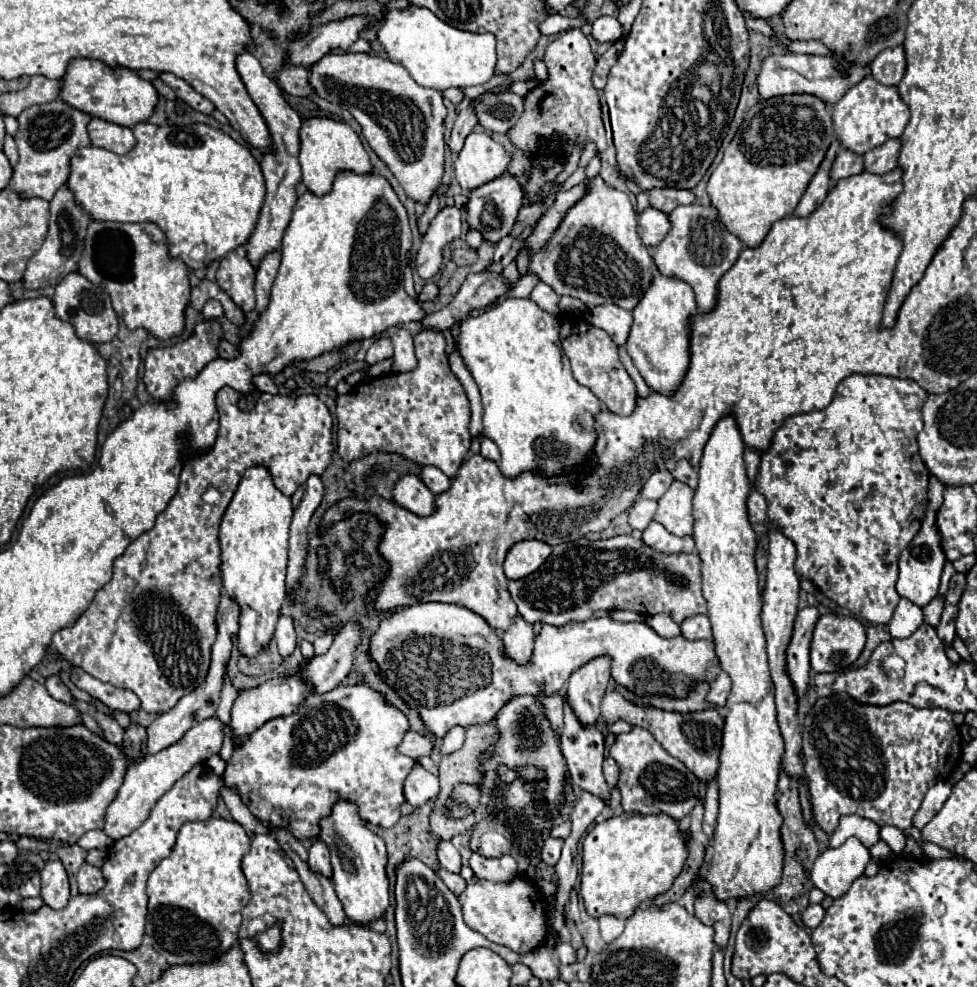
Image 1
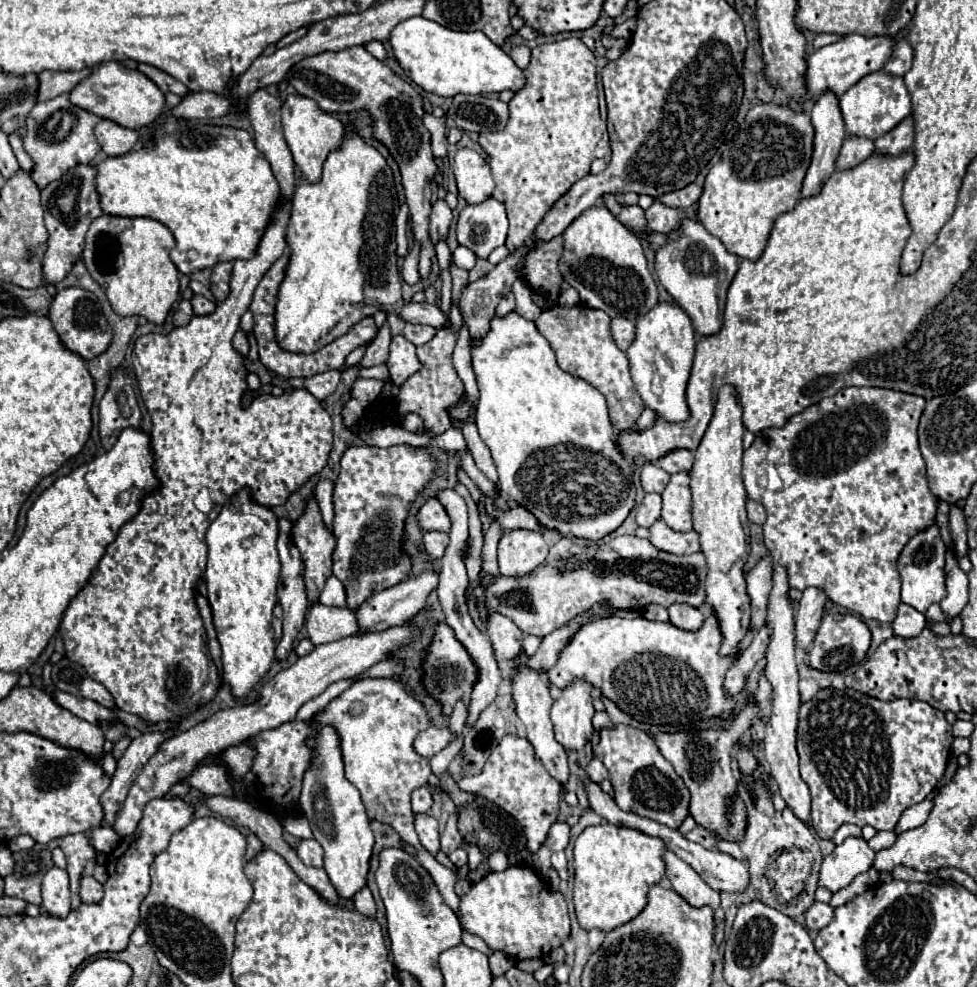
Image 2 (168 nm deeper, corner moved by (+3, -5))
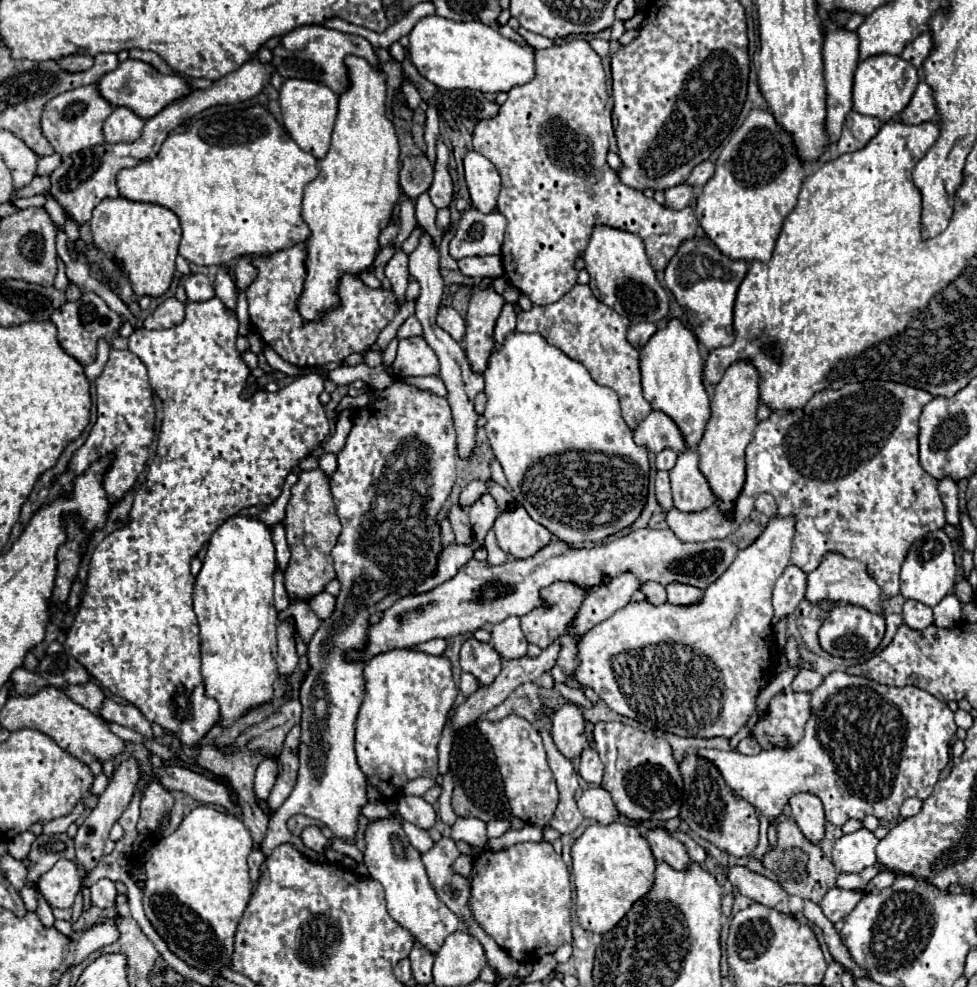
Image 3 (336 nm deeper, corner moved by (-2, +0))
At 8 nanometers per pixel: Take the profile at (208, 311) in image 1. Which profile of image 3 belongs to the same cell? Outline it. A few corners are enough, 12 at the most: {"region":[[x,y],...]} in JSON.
{"region":[[204,274],[180,278],[190,302],[214,298],[214,288]]}

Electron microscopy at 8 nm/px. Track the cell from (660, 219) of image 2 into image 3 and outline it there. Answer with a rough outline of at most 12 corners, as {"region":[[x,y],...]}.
{"region":[[686,184],[668,188],[664,206],[682,210],[690,204],[696,190]]}

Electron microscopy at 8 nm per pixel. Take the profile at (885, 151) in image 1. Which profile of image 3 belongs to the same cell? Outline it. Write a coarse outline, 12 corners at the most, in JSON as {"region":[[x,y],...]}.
{"region":[[920,82],[900,122],[914,124],[936,118],[928,84]]}

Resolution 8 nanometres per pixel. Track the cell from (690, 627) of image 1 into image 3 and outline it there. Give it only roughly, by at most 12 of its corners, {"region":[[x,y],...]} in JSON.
{"region":[[668,584],[668,602],[692,606],[702,600],[702,590],[688,584]]}

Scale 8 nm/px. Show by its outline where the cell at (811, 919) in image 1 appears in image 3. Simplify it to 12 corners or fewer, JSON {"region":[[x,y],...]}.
{"region":[[830,888],[820,908],[834,924],[858,904],[864,892]]}

